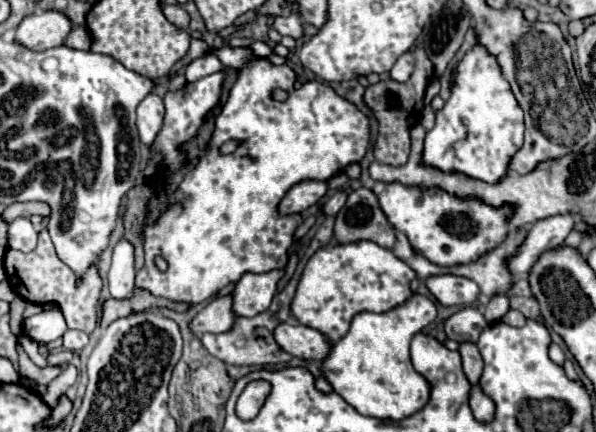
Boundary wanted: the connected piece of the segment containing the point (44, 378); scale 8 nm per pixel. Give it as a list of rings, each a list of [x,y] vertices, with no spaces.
[[[28,360],[28,368],[22,368],[22,378],[36,380],[36,384],[50,384],[60,374],[58,366],[46,366],[38,368],[32,360]]]

